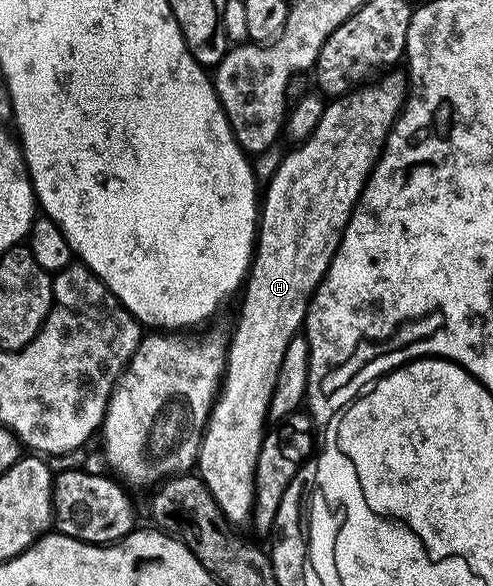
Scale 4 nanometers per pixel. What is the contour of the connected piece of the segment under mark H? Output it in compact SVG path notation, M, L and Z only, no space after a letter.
M387 72L369 84L359 86L357 90L333 99L320 116L320 124L316 124L306 141L294 148L291 154L290 151L283 153L278 171L269 175L267 182L270 183L267 186L265 183L254 260L240 294L242 307L238 310L238 327L234 335L231 333L228 338L226 371L222 374L222 385L206 421L196 463L198 477L212 492L220 512L231 524L249 523L252 518L256 462L268 429L270 401L272 392L276 392L276 380L284 364L284 351L306 325L310 301L326 277L332 256L342 243L342 233L354 211L354 205L366 187L368 176L382 157L390 129L406 104L408 78L405 73L398 73Z

